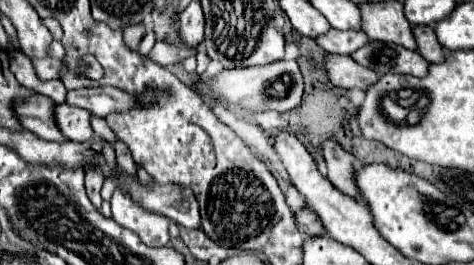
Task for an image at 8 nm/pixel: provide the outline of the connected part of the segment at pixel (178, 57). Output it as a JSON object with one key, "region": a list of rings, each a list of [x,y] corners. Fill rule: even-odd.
{"region":[[[157,41],[149,53],[152,61],[161,66],[181,63],[188,73],[196,72],[196,54],[190,56],[190,47],[170,46],[162,41]]]}

